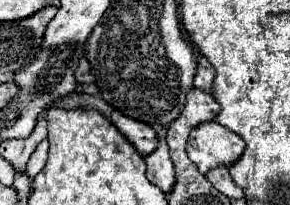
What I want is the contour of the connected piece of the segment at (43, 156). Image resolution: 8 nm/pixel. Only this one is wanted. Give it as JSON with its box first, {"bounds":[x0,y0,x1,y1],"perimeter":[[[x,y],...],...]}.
{"bounds":[25,139,49,179],"perimeter":[[[45,139],[45,141],[39,143],[37,149],[33,151],[33,155],[31,155],[29,163],[27,163],[27,169],[25,169],[25,173],[27,173],[29,179],[33,179],[33,177],[43,169],[43,165],[45,165],[45,161],[47,161],[47,149],[49,149],[49,141]]]}

